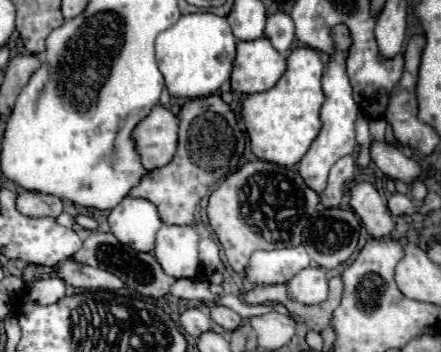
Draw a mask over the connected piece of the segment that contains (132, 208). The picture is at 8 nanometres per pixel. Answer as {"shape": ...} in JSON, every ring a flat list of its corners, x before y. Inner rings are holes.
{"shape":[[124,198,108,216,112,234,126,246,150,252,154,248,154,236,162,226,158,210,148,200]]}

